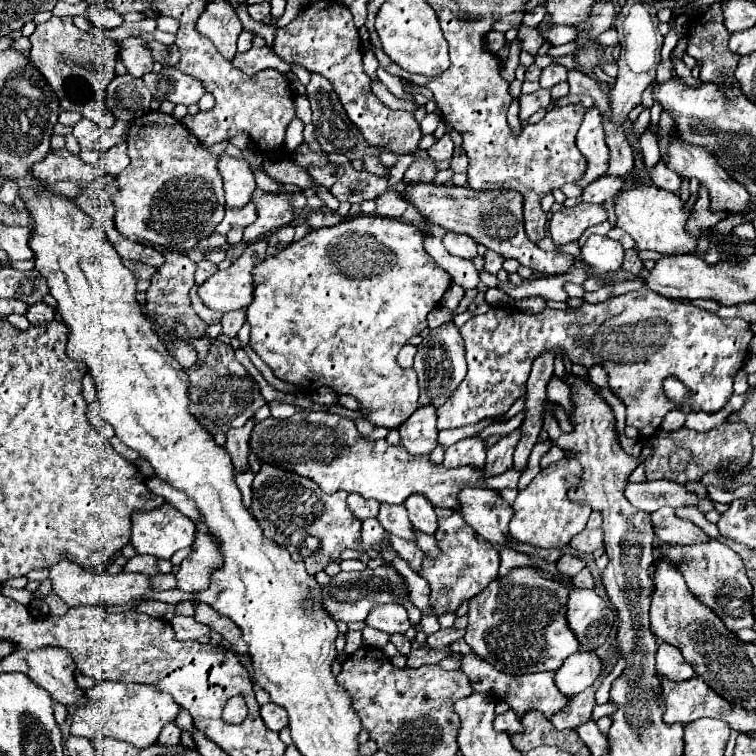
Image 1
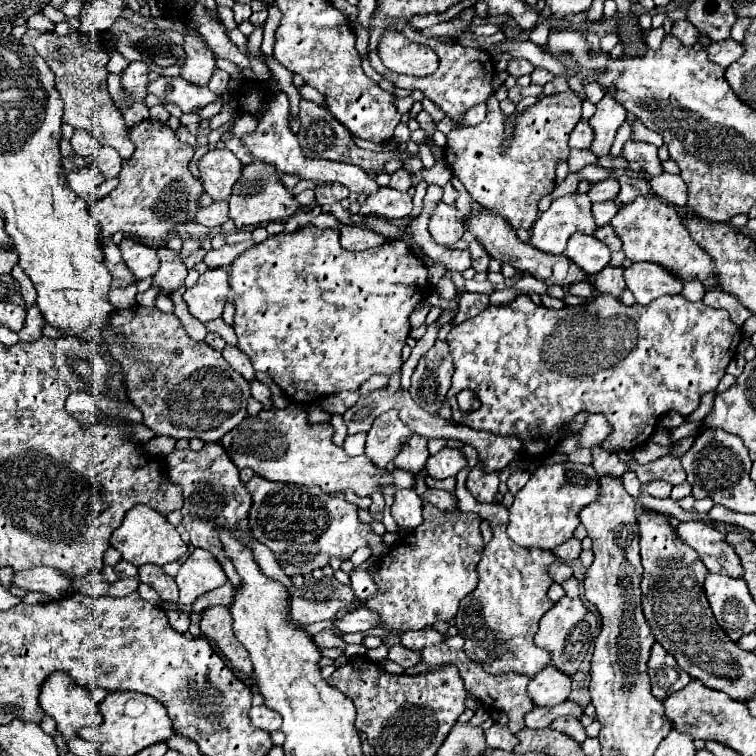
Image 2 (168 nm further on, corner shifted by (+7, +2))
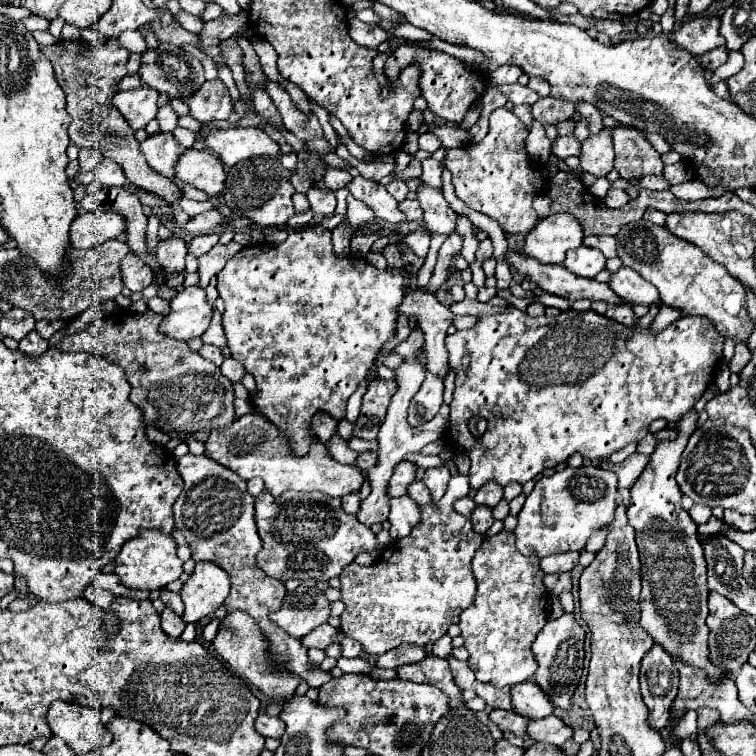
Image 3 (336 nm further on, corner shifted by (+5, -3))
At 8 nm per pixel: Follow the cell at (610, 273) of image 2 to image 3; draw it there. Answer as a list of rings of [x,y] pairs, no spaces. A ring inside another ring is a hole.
[[[596,301],[596,303],[592,303],[592,309],[594,309],[598,315],[604,315],[604,317],[616,321],[616,323],[622,323],[622,325],[628,327],[628,329],[634,327],[636,315],[634,315],[634,311],[632,311],[632,305],[628,305],[628,303],[606,305],[606,303],[602,303],[602,301]]]

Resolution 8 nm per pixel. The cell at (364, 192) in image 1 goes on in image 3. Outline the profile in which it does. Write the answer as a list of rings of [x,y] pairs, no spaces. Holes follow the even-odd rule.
[[[312,187],[312,189],[306,193],[306,197],[308,197],[308,201],[310,201],[310,211],[312,211],[312,213],[332,215],[334,209],[336,209],[334,191],[322,191],[322,189]]]

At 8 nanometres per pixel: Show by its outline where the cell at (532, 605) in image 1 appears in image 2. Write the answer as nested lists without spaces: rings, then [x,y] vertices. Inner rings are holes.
[[[463,468],[456,475],[456,496],[460,496],[462,512],[476,512],[486,518],[494,530],[492,540],[484,546],[482,560],[478,564],[480,582],[474,592],[470,592],[458,608],[456,626],[460,636],[466,640],[464,652],[470,660],[480,662],[490,674],[526,674],[534,676],[552,662],[552,654],[538,648],[534,636],[538,632],[540,618],[554,606],[548,598],[548,588],[552,578],[548,576],[548,566],[556,560],[554,552],[540,548],[524,548],[514,544],[508,534],[508,510],[500,504],[482,504],[470,496],[466,480],[470,468]]]

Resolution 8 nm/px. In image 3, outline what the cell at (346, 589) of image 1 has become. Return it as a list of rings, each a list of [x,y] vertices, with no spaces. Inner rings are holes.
[[[300,585],[296,591],[284,595],[282,607],[272,611],[268,619],[282,627],[288,635],[300,639],[330,619],[330,603],[322,591]]]

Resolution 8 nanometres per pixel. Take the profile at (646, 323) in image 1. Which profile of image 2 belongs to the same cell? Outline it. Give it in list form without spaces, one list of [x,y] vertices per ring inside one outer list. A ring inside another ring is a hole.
[[[680,294],[652,300],[646,306],[626,306],[614,296],[598,296],[586,304],[560,310],[538,306],[530,296],[518,296],[512,304],[488,306],[478,316],[452,328],[446,342],[450,344],[456,370],[444,402],[452,408],[454,422],[500,436],[516,436],[522,440],[521,452],[529,457],[539,459],[549,454],[568,434],[566,424],[582,410],[590,414],[604,412],[612,424],[614,432],[602,442],[604,450],[636,450],[652,436],[658,416],[668,410],[690,416],[698,408],[702,394],[718,388],[740,340],[742,332],[730,320],[728,310],[688,302]],[[462,390],[472,390],[478,396],[478,410],[460,410],[456,394]]]

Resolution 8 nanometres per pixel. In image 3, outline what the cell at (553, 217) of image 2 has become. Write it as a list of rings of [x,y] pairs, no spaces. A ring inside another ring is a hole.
[[[570,213],[550,215],[536,223],[536,227],[524,239],[524,255],[534,257],[540,263],[562,265],[568,249],[582,245],[582,227]]]

